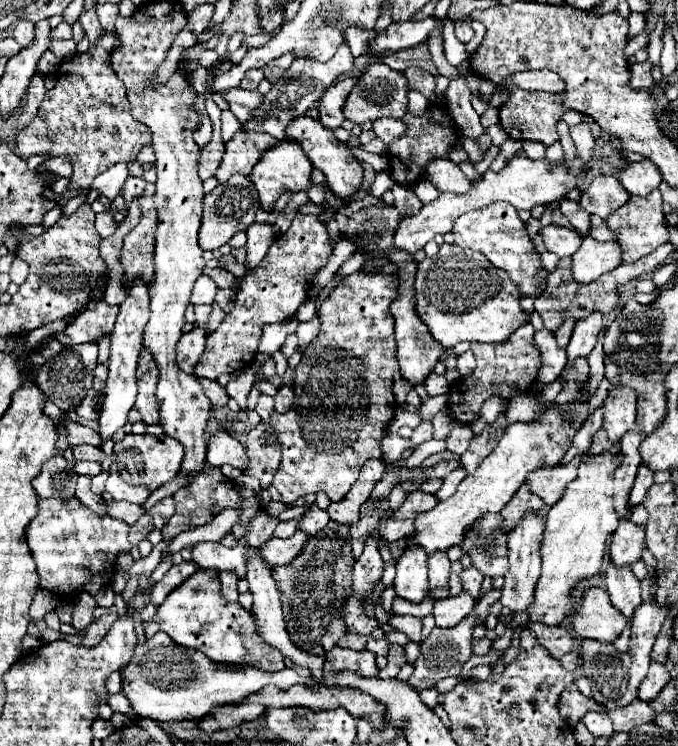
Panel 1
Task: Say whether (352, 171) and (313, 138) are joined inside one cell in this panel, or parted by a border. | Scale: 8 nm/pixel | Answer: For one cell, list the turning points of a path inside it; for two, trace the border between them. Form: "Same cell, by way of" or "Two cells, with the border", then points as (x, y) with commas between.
Same cell, by way of (334, 153)

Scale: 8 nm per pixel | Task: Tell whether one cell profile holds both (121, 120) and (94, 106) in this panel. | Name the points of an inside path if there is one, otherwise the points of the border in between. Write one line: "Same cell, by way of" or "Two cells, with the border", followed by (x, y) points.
Same cell, by way of (106, 117)

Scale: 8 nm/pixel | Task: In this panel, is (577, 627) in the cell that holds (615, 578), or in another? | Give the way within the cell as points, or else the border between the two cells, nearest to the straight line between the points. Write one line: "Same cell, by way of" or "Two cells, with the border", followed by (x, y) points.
Two cells, with the border (604, 587), (605, 590), (609, 593), (611, 604), (619, 611), (619, 614), (622, 614), (623, 618), (626, 618), (629, 622)

